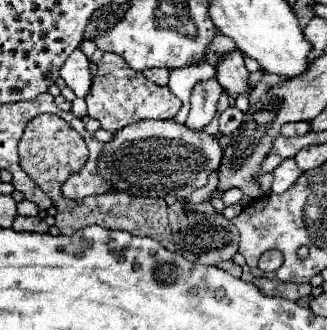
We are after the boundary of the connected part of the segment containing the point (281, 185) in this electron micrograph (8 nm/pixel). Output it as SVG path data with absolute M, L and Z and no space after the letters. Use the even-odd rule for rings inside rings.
M284 159L272 173L274 173L274 181L272 181L274 193L288 191L296 183L296 179L302 175L302 171L298 169L294 159Z

